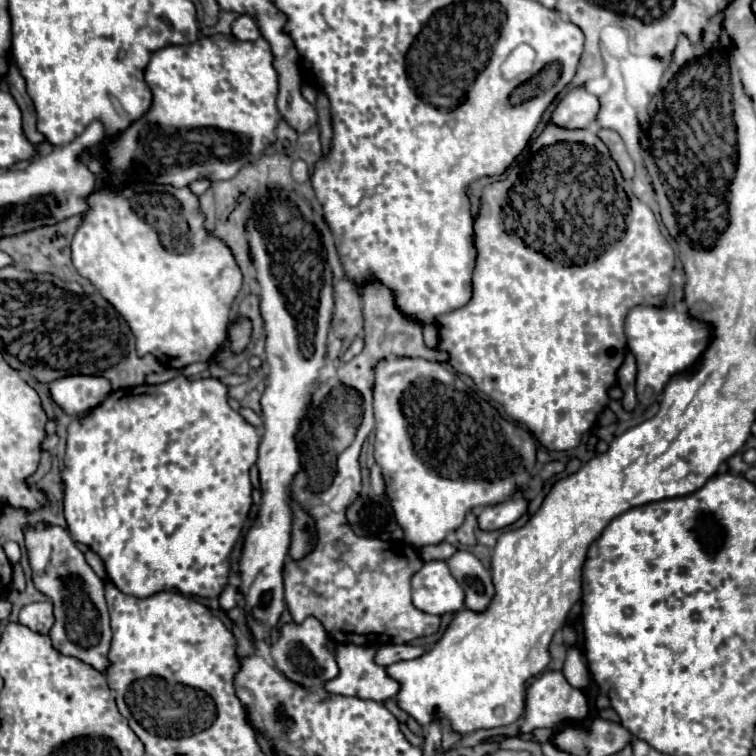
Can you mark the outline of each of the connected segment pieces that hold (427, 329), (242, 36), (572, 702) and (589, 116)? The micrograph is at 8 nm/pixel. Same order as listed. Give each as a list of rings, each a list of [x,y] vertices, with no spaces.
[[[424,325],[422,327],[422,333],[424,333],[424,345],[428,349],[436,347],[436,343],[438,343],[438,329],[434,325]]]
[[[240,15],[234,23],[232,23],[232,35],[240,41],[252,41],[260,37],[260,29],[254,21],[254,17],[250,15]]]
[[[546,671],[540,677],[536,677],[528,689],[526,721],[520,727],[520,731],[528,735],[536,727],[558,729],[560,723],[572,723],[572,719],[588,719],[588,717],[590,717],[590,703],[586,693],[582,689],[572,687],[560,671]]]
[[[582,87],[572,89],[562,97],[552,113],[552,123],[564,129],[586,129],[596,119],[600,109],[598,97],[586,93]]]

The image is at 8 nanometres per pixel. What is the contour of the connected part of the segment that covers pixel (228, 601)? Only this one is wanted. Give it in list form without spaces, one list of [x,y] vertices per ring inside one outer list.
[[[226,585],[224,591],[222,591],[222,595],[220,595],[220,607],[222,607],[224,611],[228,611],[228,609],[232,609],[232,607],[238,605],[240,597],[242,597],[242,595],[238,593],[236,585]]]

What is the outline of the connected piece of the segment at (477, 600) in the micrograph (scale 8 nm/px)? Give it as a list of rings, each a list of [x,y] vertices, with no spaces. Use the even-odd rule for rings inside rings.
[[[456,551],[446,559],[452,577],[464,587],[466,607],[472,611],[484,611],[494,597],[494,585],[490,571],[468,551]]]

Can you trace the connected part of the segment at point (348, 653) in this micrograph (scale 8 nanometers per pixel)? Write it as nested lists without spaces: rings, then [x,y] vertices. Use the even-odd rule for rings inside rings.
[[[338,645],[336,647],[336,663],[340,667],[340,675],[336,679],[330,679],[324,689],[330,695],[344,695],[344,697],[356,697],[356,699],[372,699],[372,701],[384,701],[392,699],[400,685],[386,675],[384,667],[378,667],[374,663],[374,647],[358,647],[358,645]]]

